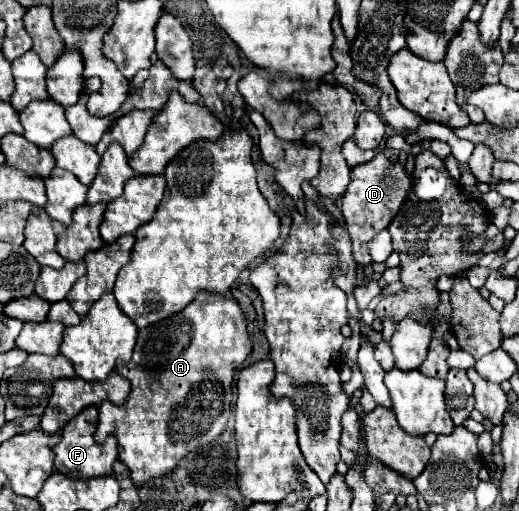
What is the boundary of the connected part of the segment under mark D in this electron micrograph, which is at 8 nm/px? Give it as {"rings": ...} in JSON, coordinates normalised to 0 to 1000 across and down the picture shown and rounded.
{"rings":[[[732,294],[732,317],[748,321],[748,333],[736,321],[728,321],[728,305],[705,321],[682,325],[674,364],[671,364],[667,380],[659,384],[659,391],[651,395],[663,434],[667,434],[667,450],[674,458],[682,509],[694,521],[717,513],[709,477],[717,474],[717,466],[728,454],[736,454],[751,442],[751,434],[771,419],[775,399],[786,391],[786,380],[794,376],[794,344],[782,337],[782,325],[771,321],[771,313],[755,313],[751,305],[740,301],[740,294]]]}

